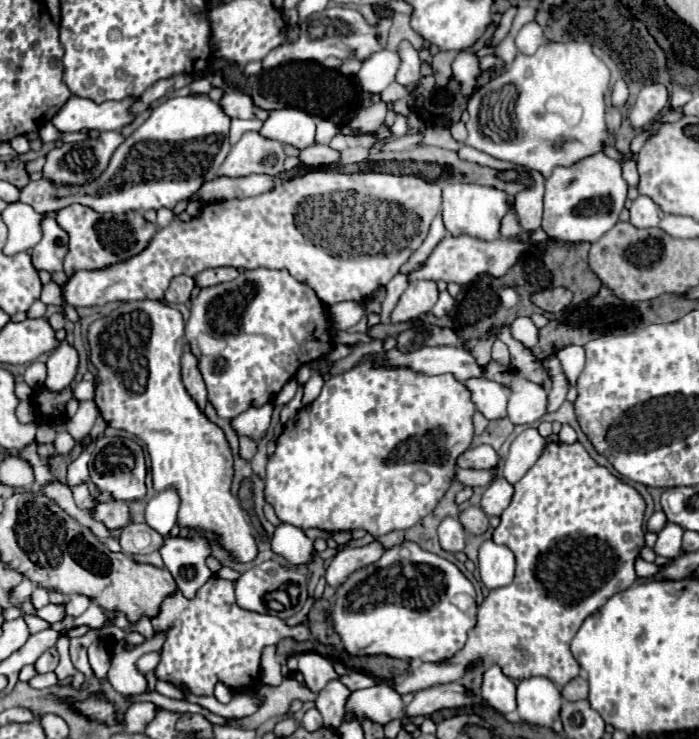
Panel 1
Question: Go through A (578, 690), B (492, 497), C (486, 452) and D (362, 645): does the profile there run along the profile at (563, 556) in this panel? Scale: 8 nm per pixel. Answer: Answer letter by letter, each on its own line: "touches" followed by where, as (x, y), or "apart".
A: touches (571, 680)
B: touches (510, 502)
C: apart
D: touches (458, 650)

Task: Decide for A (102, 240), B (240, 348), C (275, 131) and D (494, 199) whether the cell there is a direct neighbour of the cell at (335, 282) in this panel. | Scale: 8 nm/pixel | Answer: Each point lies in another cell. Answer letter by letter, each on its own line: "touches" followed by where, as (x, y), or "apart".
A: touches (120, 260)
B: touches (293, 278)
C: apart
D: touches (442, 198)

